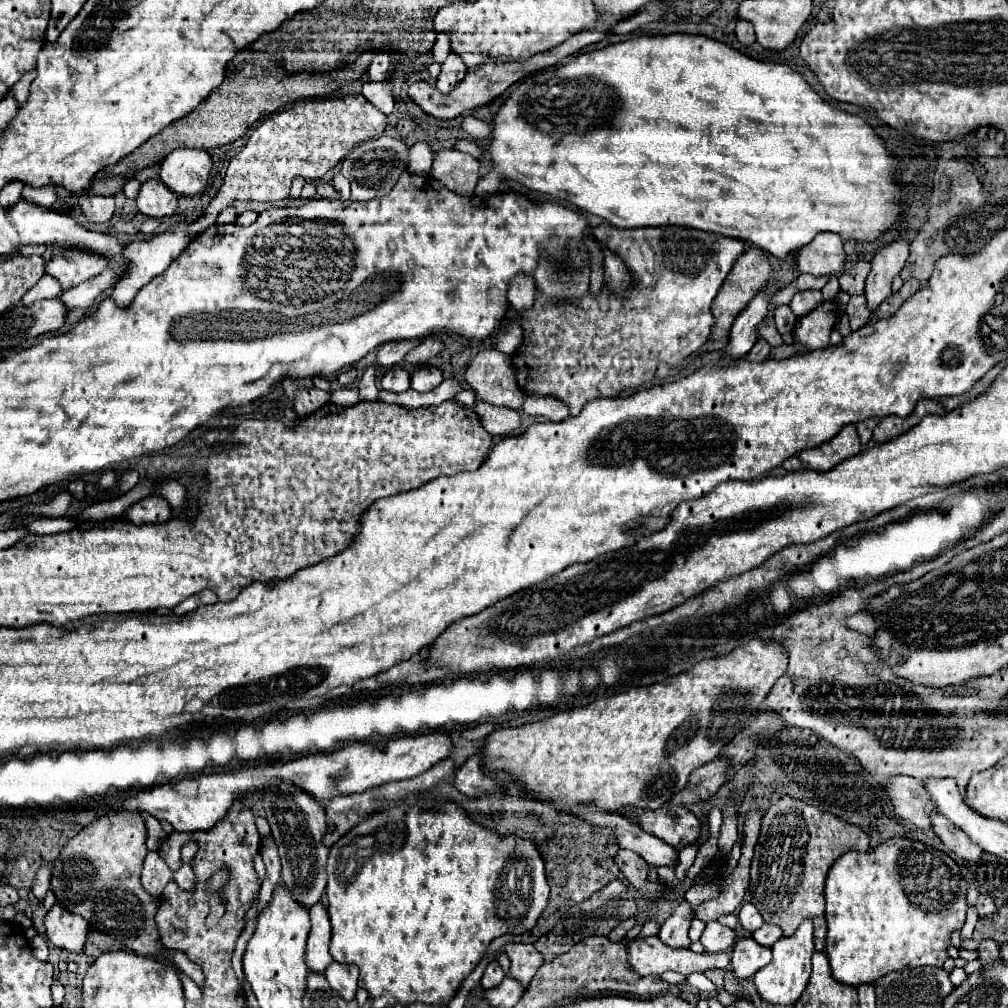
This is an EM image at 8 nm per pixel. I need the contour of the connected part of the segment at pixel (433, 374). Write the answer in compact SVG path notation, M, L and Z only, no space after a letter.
M420 368L412 374L412 388L416 392L428 392L436 388L444 380L442 372L438 368Z

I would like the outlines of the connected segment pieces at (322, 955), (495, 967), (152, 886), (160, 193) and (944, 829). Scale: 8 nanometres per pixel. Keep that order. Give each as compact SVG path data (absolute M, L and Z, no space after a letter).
M316 904L310 908L310 922L312 922L312 930L308 936L308 946L306 946L306 964L312 972L324 974L326 966L332 964L332 956L328 952L330 918L322 904Z
M492 960L492 962L488 964L488 968L484 970L484 976L482 976L482 988L484 988L484 990L494 988L494 986L498 986L498 984L502 982L502 978L504 978L504 972L502 972L498 960Z
M148 852L146 862L144 862L144 870L142 870L144 890L158 898L170 880L172 880L172 872L166 866L166 862L156 852Z
M146 180L136 198L136 206L144 216L170 218L176 212L178 196L172 194L172 190L168 190L168 186L160 180Z
M936 812L932 814L932 826L934 826L936 834L940 836L940 840L960 858L964 858L968 862L978 862L982 858L984 850L980 846L976 846L960 828L952 826L952 822L948 822L942 814L936 814Z

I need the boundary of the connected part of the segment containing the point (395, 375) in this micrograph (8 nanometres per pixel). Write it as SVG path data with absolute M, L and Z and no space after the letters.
M388 368L382 378L382 388L390 392L404 392L410 388L410 374L404 368Z

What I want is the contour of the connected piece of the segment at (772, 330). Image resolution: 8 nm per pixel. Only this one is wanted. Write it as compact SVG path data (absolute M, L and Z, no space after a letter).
M768 316L766 320L760 322L760 326L758 326L758 334L760 334L760 338L764 338L772 348L782 344L782 336L780 336L780 332L778 332L776 326L774 326L774 318L772 318L772 316Z

